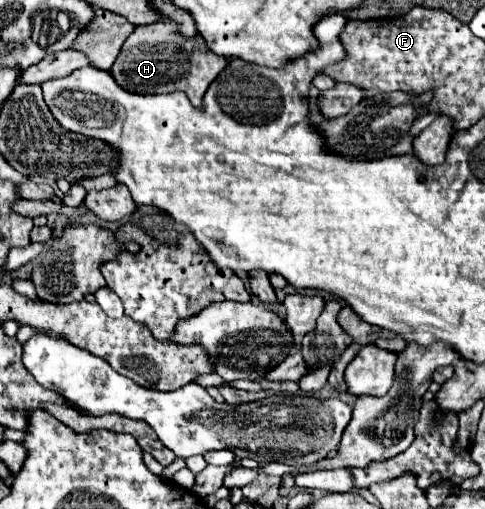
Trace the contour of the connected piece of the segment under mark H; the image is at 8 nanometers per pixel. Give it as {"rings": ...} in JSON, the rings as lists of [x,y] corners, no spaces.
{"rings":[[[157,21],[151,25],[139,25],[123,43],[115,65],[111,67],[113,79],[133,93],[171,93],[183,91],[195,107],[201,107],[201,99],[209,83],[225,69],[229,61],[213,55],[201,35],[187,37],[179,33],[173,21]]]}

